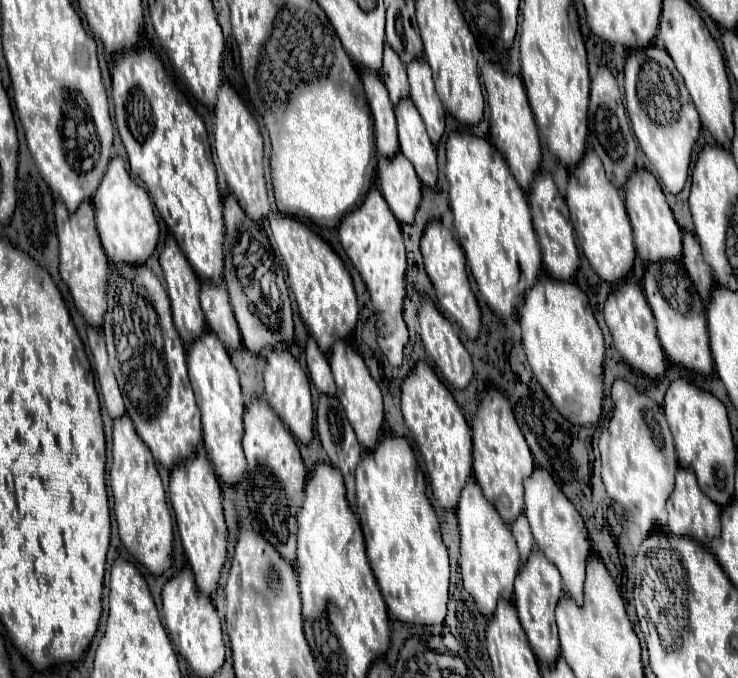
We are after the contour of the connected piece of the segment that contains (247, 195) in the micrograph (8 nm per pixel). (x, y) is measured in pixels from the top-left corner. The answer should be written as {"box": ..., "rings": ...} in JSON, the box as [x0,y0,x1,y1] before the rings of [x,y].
{"box":[214,81,270,221],"rings":[[[228,81],[222,83],[222,89],[218,93],[218,103],[214,109],[214,137],[216,137],[214,141],[216,155],[230,185],[230,191],[236,195],[240,205],[244,205],[244,211],[248,213],[250,219],[254,221],[264,219],[270,213],[268,189],[264,179],[264,141],[256,119],[250,115],[244,101]]]}

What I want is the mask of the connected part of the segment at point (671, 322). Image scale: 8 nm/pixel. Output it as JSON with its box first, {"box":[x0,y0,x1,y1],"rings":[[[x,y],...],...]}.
{"box":[642,259,714,375],"rings":[[[666,259],[666,261],[658,261],[658,263],[650,263],[650,265],[658,265],[658,281],[654,271],[646,271],[642,287],[644,287],[644,295],[652,307],[652,313],[656,317],[656,327],[658,327],[658,339],[664,347],[664,353],[684,365],[686,369],[694,369],[700,375],[710,375],[714,371],[714,361],[712,361],[712,351],[708,345],[708,327],[706,327],[706,317],[704,317],[704,305],[702,299],[690,279],[690,275],[686,273],[682,261],[676,259]]]}

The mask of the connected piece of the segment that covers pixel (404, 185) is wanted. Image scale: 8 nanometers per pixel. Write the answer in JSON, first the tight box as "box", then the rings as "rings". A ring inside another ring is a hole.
{"box":[378,153,422,223],"rings":[[[396,153],[394,157],[380,155],[378,179],[380,191],[390,205],[394,217],[400,223],[412,223],[422,191],[422,183],[416,175],[414,165],[402,153]]]}

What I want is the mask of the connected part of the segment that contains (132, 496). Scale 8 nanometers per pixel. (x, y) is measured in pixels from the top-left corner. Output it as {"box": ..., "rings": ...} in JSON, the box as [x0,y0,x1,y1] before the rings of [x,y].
{"box":[110,417,172,575],"rings":[[[130,417],[114,419],[114,463],[110,469],[110,485],[114,495],[114,515],[118,533],[124,547],[140,561],[150,573],[160,575],[170,567],[172,555],[172,515],[168,511],[162,479],[150,449],[140,441]]]}

